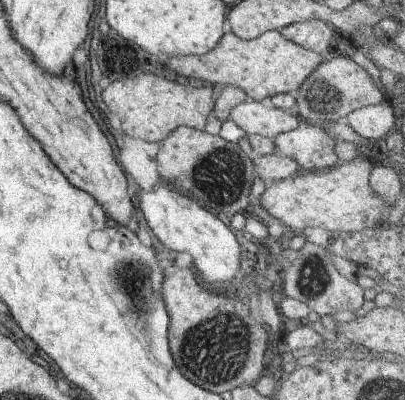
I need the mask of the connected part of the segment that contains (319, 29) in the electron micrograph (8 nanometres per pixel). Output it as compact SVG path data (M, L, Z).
M310 20L294 23L286 28L281 28L280 34L290 38L292 42L314 50L322 56L330 55L334 50L334 43L340 33L331 23L322 20Z

